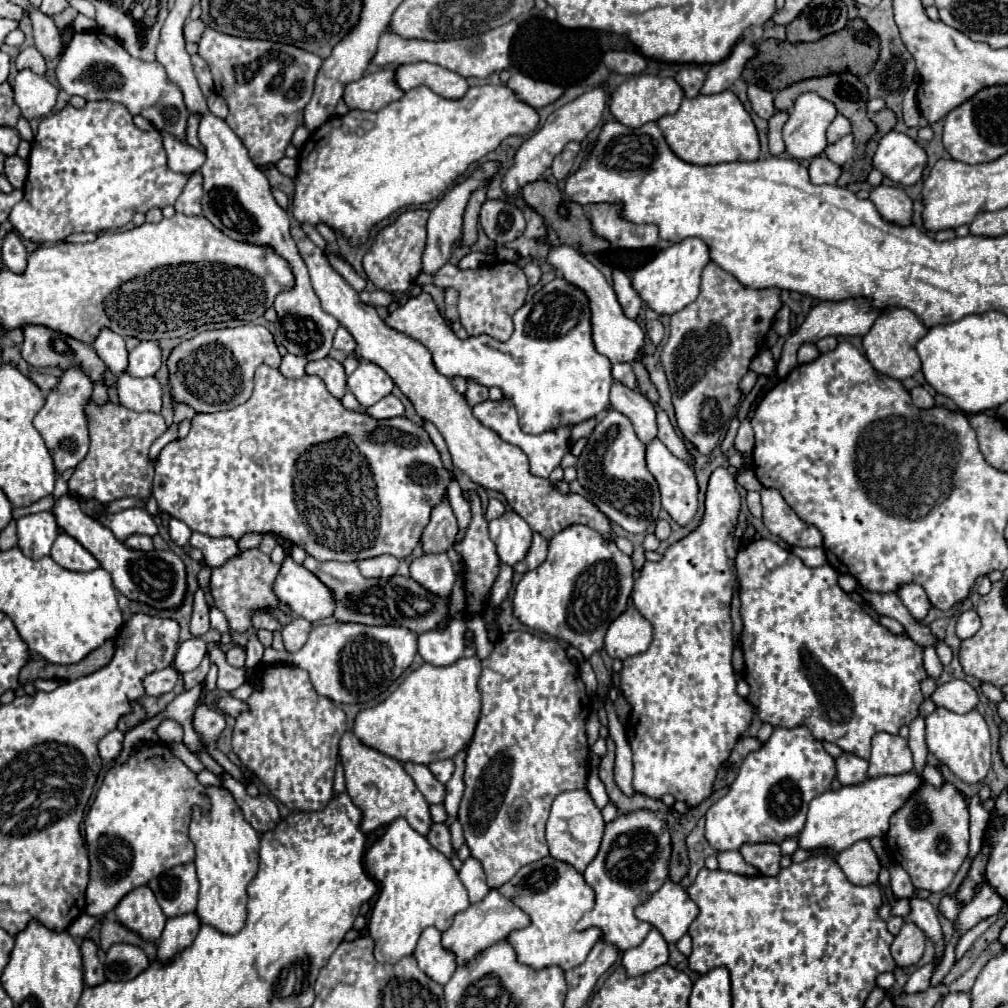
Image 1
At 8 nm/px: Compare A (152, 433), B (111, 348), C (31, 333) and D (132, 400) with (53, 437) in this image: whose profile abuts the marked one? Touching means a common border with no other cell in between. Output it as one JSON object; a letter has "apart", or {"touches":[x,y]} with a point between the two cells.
{"A":{"touches":[87,432]},"B":"apart","C":{"touches":[82,371]},"D":"apart"}

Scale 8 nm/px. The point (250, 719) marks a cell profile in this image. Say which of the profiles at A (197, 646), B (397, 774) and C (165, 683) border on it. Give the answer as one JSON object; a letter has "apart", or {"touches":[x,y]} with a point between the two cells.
{"A":"apart","B":{"touches":[339,741]},"C":"apart"}

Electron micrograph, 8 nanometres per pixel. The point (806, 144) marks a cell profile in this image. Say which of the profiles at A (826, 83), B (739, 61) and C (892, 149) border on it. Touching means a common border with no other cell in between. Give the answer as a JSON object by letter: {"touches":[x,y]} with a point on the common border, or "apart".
{"A":{"touches":[818,95]},"B":"apart","C":"apart"}

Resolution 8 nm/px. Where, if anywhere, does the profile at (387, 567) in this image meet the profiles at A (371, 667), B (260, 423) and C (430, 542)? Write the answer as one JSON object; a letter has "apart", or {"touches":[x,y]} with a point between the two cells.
{"A":"apart","B":{"touches":[381,555]},"C":"apart"}

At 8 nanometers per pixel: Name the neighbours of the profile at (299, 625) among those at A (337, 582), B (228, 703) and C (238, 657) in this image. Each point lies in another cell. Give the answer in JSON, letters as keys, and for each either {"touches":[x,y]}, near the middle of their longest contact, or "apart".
{"A":"apart","B":"apart","C":"apart"}

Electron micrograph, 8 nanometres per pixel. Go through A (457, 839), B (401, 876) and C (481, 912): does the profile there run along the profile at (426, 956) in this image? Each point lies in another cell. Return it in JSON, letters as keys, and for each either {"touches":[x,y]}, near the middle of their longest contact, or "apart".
{"A":"apart","B":{"touches":[422,932]},"C":{"touches":[448,949]}}

